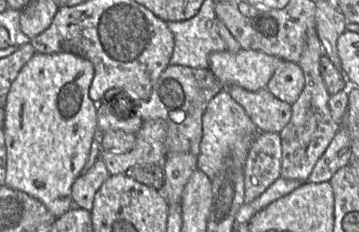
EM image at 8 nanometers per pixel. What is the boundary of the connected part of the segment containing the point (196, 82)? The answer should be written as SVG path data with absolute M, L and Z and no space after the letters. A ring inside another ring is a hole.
M169 64L153 85L147 100L134 100L121 88L106 91L104 100L107 102L114 97L127 98L131 107L138 111L136 116L144 121L164 120L167 124L166 155L171 152L187 152L198 156L203 134L203 114L212 98L223 88L221 82L208 68Z

